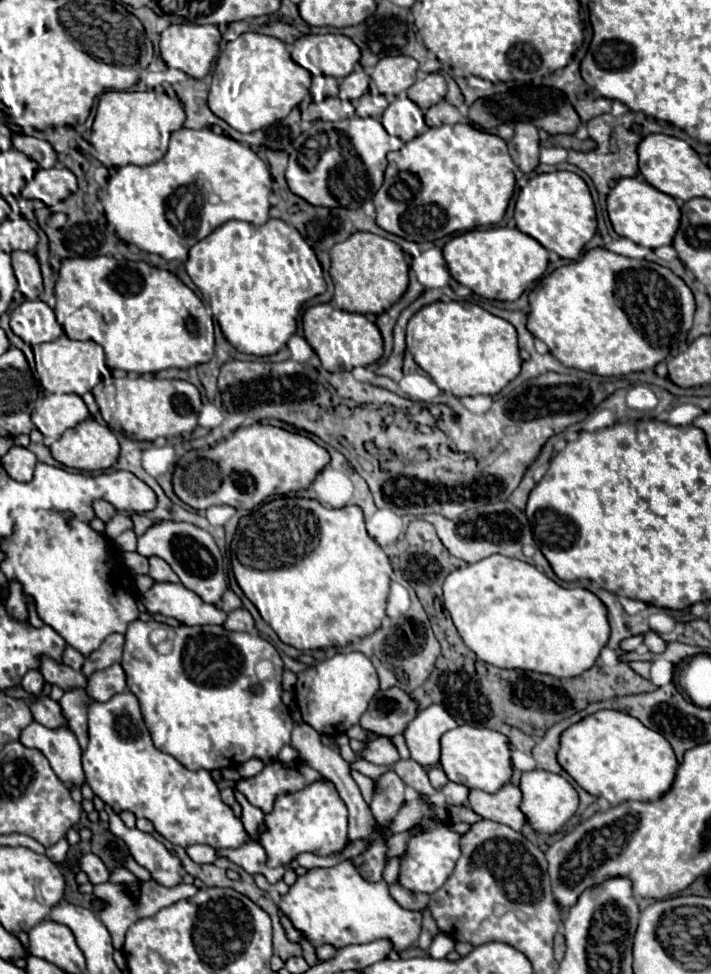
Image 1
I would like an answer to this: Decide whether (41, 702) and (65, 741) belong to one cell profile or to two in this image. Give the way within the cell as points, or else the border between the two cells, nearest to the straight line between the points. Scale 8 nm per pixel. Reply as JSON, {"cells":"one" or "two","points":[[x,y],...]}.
{"cells":"two","points":[[34,721],[38,721],[38,723],[41,723],[42,725],[45,725],[46,727],[52,729],[61,728],[66,724]]}

